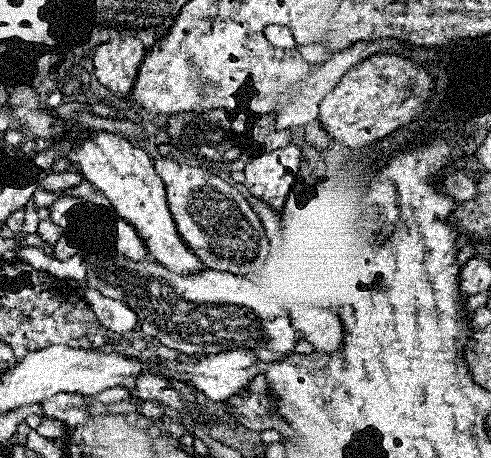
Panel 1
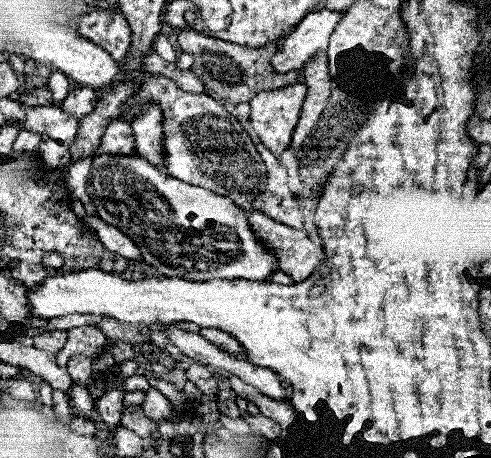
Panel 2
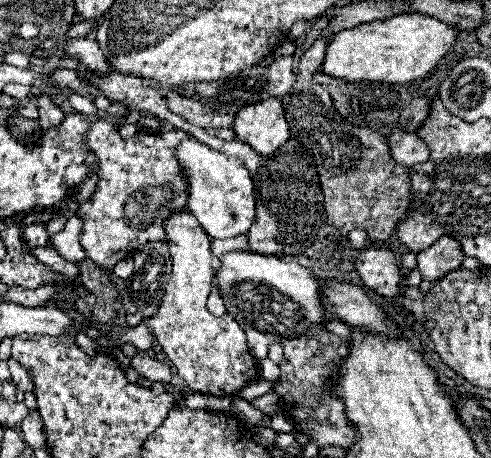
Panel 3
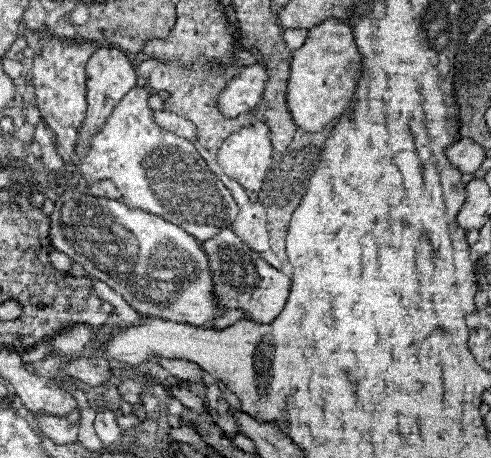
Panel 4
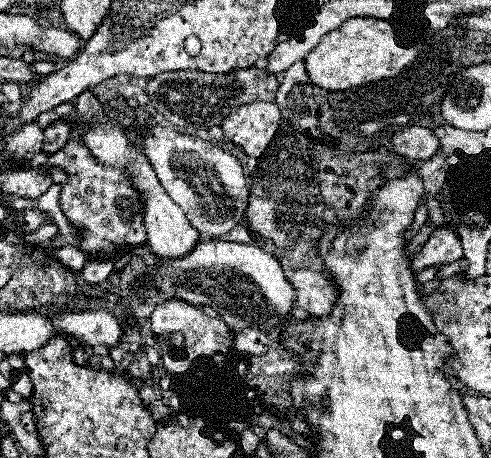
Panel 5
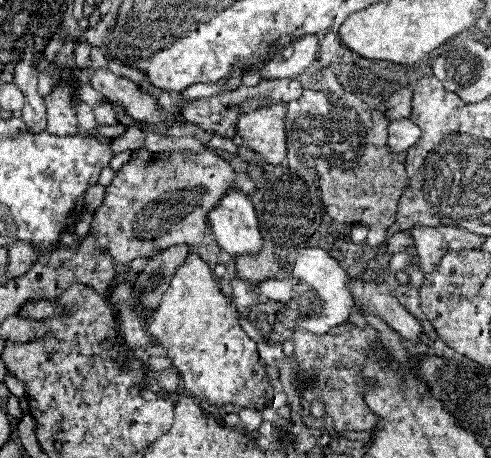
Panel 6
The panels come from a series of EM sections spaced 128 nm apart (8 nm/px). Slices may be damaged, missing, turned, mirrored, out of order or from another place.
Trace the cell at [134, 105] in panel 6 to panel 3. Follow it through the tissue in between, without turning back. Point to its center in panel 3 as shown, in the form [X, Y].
[87, 52]

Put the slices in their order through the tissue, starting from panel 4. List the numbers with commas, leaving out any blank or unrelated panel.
4, 2, 1, 5, 3, 6

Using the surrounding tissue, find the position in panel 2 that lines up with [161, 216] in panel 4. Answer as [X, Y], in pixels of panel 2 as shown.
[187, 178]

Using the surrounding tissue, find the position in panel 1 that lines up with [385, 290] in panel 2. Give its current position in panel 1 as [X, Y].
[386, 352]

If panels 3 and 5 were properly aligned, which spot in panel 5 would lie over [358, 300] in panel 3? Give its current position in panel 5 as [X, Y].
[353, 297]

